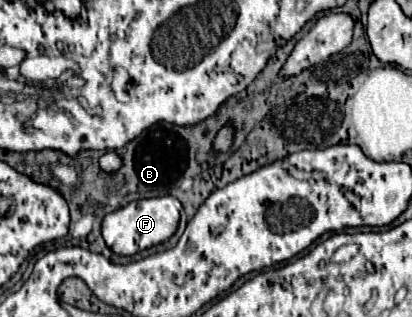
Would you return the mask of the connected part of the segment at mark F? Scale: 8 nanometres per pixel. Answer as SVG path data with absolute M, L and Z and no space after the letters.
M158 196L158 198L144 198L138 202L130 202L124 208L118 208L104 216L102 222L102 236L106 246L116 252L118 256L132 256L140 250L166 242L178 228L182 204L174 196Z

